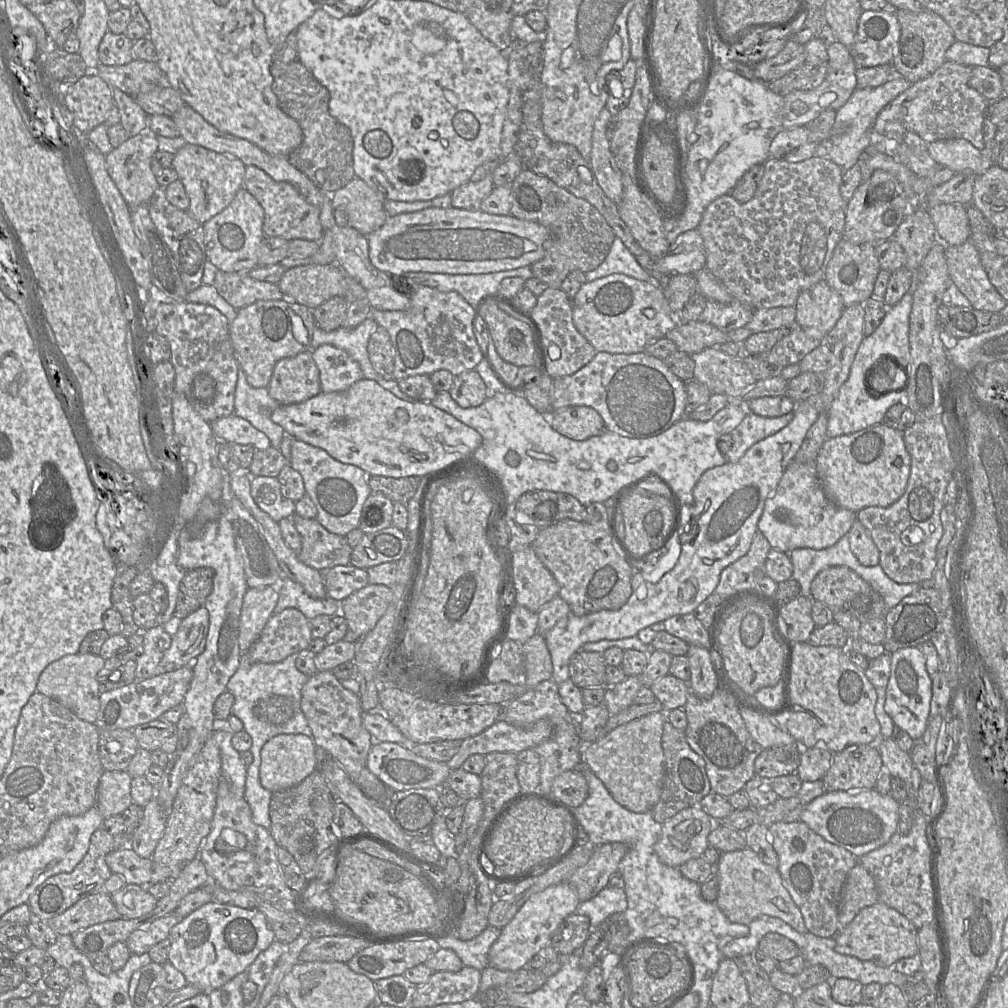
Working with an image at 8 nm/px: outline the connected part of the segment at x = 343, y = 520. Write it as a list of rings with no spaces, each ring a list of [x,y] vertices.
[[[292,439],[289,465],[303,478],[306,494],[317,509],[316,519],[331,533],[345,536],[358,528],[363,504],[372,493],[368,474],[358,466],[342,463],[324,449]]]

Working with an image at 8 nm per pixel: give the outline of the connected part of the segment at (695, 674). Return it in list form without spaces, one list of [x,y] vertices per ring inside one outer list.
[[[689,646],[686,653],[690,667],[689,688],[696,696],[707,699],[720,686],[713,671],[711,654],[707,648]]]

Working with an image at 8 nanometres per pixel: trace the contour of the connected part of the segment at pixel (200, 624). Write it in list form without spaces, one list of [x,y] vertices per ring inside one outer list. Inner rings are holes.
[[[204,606],[182,619],[177,632],[172,635],[170,647],[157,667],[157,674],[192,666],[204,651],[208,629],[209,613]]]

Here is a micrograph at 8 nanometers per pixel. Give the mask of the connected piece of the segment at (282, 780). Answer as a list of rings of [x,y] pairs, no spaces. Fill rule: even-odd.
[[[280,734],[268,740],[261,749],[262,786],[273,793],[298,785],[316,770],[315,749],[313,739],[302,734]]]

